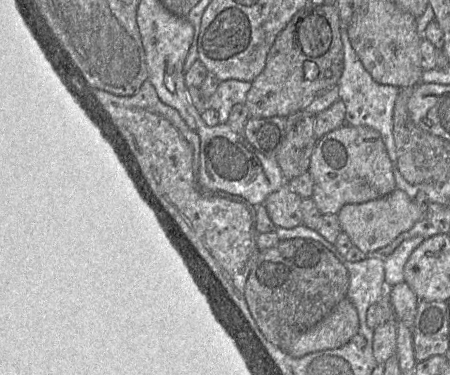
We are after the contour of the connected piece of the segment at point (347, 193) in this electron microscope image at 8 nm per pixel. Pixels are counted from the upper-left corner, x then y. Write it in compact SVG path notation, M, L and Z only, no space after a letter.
M343 124L319 138L308 173L313 179L312 199L322 215L337 214L345 204L364 203L396 189L392 162L381 135L366 125Z

